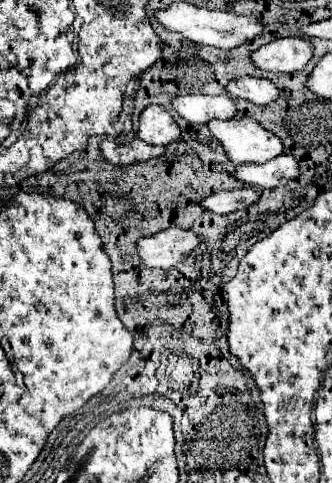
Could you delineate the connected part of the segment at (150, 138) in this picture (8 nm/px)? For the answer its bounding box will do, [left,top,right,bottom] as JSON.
[138,106,180,146]

